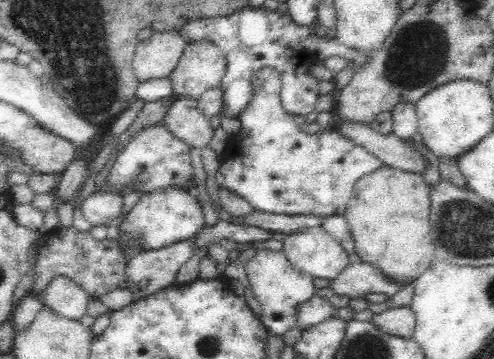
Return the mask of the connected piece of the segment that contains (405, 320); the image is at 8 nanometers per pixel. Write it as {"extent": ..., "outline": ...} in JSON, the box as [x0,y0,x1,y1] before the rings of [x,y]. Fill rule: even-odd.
{"extent":[371,306,416,338],"outline":[[[408,306],[390,308],[380,313],[374,313],[371,323],[382,329],[386,334],[410,338],[415,329],[416,317]]]}

